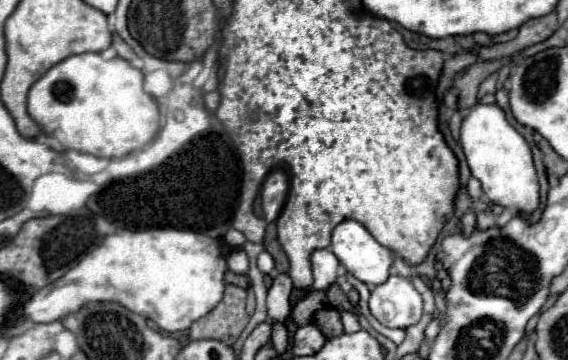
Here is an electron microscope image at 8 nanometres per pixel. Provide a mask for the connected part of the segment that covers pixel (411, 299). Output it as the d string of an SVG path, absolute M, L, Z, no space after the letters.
M390 276L370 296L372 316L388 328L408 328L422 318L422 296L412 280Z

